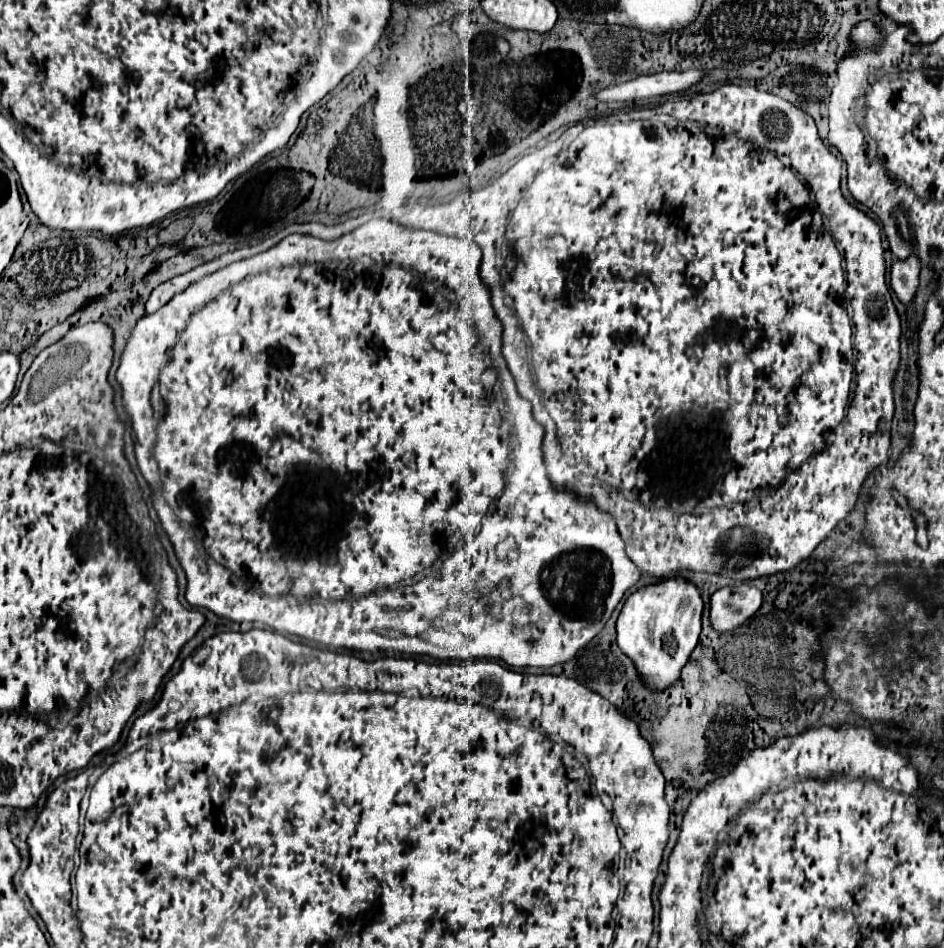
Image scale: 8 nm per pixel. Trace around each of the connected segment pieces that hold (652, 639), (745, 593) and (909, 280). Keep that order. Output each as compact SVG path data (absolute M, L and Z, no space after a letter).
M682 576L646 586L628 596L616 620L616 640L618 648L634 662L644 688L652 692L666 692L680 680L680 672L688 664L690 654L698 644L700 616L700 592Z
M750 584L716 590L710 598L710 624L718 634L732 632L748 622L762 606L762 592Z
M910 256L908 260L896 260L892 264L892 278L890 278L890 286L896 292L898 300L902 304L912 304L918 292L918 284L920 284L920 260L916 256Z

